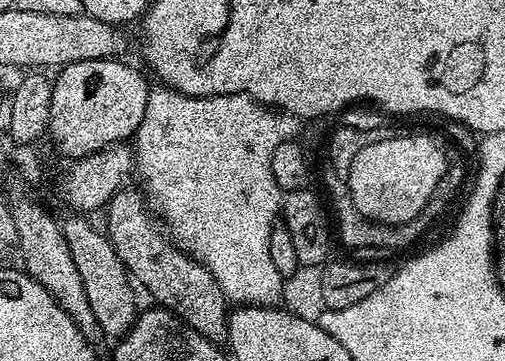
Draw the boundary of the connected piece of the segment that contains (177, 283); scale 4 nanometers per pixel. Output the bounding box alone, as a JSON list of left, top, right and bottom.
[106,187,230,342]

